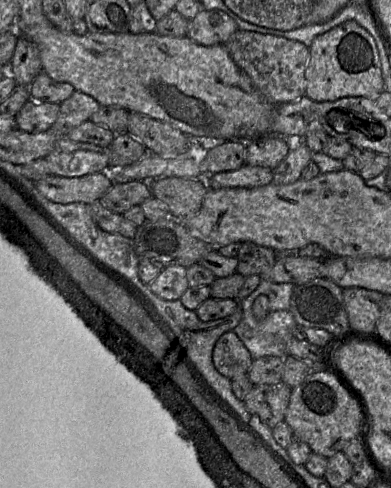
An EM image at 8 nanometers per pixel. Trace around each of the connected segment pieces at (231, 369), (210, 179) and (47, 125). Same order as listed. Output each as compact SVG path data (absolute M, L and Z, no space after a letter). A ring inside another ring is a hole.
M229 331L217 340L213 349L213 363L220 374L232 380L247 374L253 358L236 333Z
M244 163L236 170L209 174L205 179L209 189L254 188L271 183L273 180L273 170Z
M29 99L15 116L15 127L40 133L49 130L55 122L60 105L53 102L37 102Z

